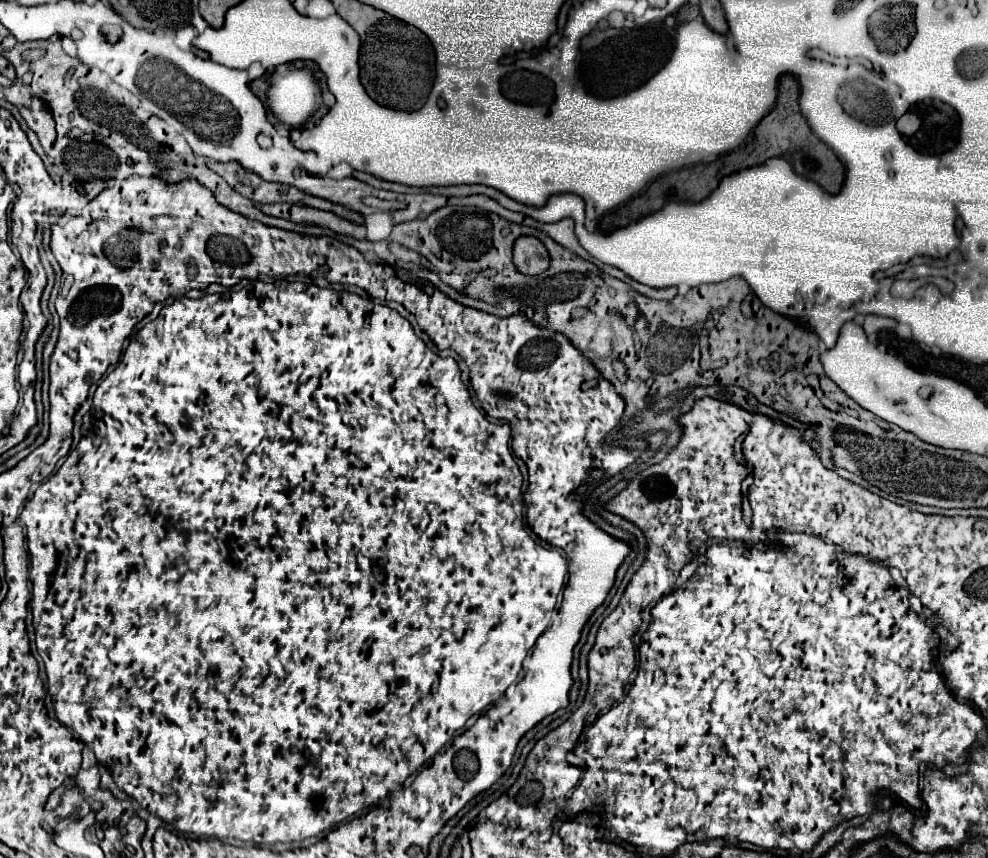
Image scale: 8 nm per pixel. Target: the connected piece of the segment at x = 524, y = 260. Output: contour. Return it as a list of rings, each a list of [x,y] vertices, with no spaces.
[[[522,236],[514,244],[514,264],[522,274],[536,276],[550,266],[550,256],[538,238]]]

